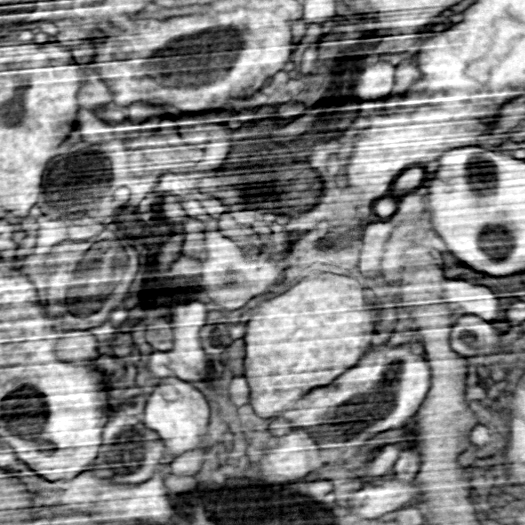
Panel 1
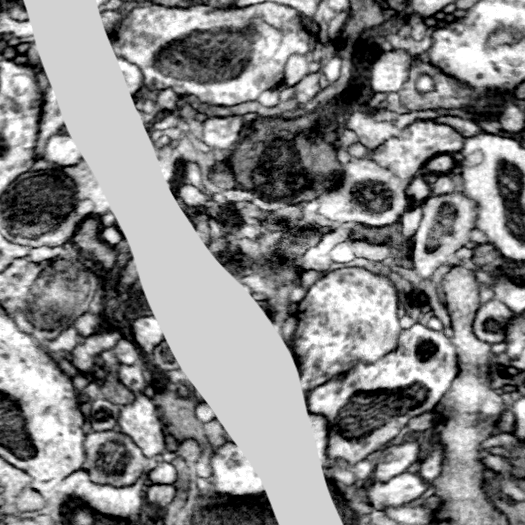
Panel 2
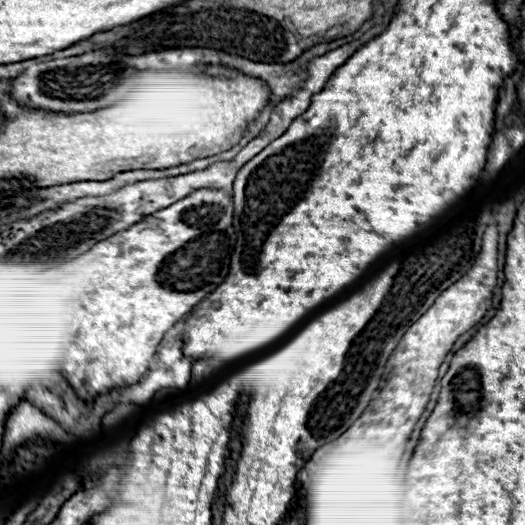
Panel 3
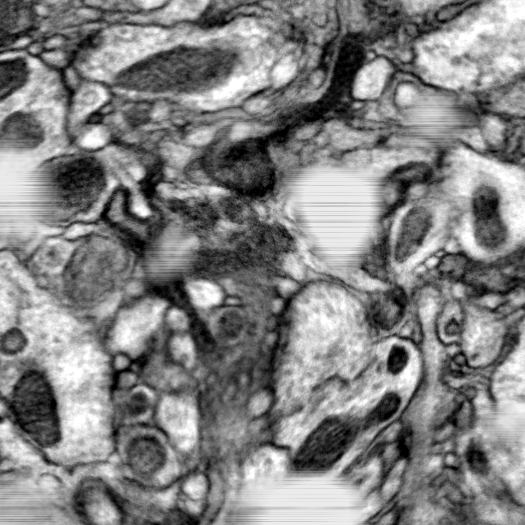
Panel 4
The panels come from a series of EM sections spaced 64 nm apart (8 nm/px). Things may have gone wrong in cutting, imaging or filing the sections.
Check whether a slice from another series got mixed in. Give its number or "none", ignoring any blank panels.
3

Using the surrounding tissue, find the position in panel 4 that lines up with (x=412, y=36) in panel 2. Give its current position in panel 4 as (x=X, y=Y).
(x=396, y=46)

